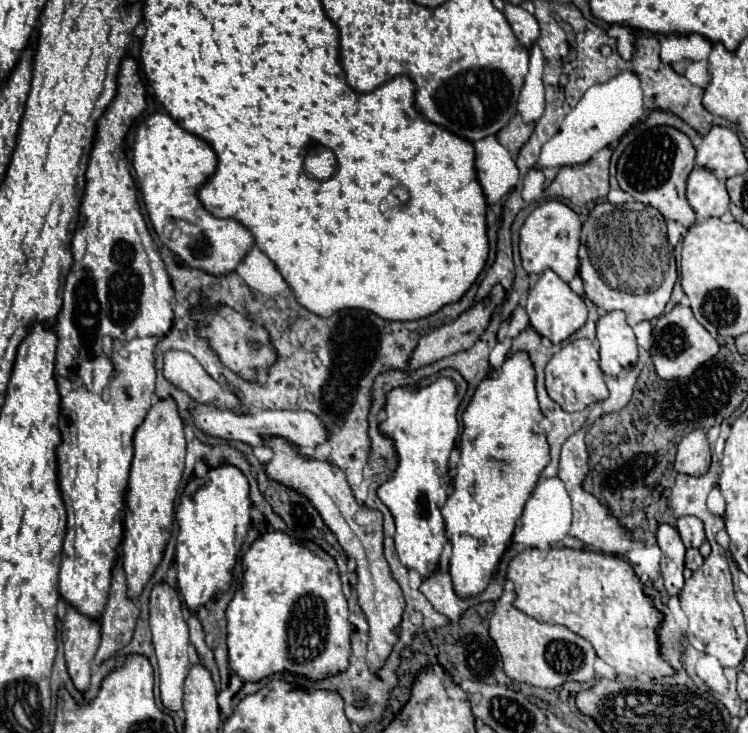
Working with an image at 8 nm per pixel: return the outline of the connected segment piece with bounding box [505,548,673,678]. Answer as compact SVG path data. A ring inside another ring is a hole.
M527 548L511 558L505 578L515 586L515 608L535 620L563 624L583 636L619 676L663 678L673 674L659 654L655 632L661 614L643 594L639 578L625 560L573 548Z

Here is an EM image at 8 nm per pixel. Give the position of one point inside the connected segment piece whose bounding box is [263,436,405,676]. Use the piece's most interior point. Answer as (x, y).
(359, 530)

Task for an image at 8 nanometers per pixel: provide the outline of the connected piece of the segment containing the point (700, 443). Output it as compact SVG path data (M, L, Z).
M693 430L677 444L677 458L675 458L677 472L701 476L709 470L709 464L711 464L711 450L705 430Z

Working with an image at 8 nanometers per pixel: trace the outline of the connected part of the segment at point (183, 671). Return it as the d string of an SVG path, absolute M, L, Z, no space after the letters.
M159 584L151 592L151 604L149 604L151 616L149 616L149 626L153 634L153 646L157 654L157 664L159 664L159 688L161 688L161 702L165 708L177 712L181 710L181 698L183 698L183 682L187 678L187 672L191 668L189 658L187 658L187 648L189 648L189 630L183 620L183 606L179 600L177 590L173 590L167 584Z

